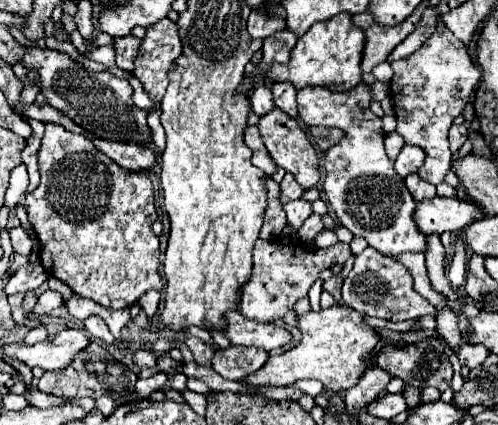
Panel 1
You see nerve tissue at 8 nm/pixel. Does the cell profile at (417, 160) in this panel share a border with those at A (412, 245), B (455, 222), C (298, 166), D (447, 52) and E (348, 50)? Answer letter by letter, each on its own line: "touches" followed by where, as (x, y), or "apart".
A: touches (397, 171)
B: apart
C: apart
D: touches (421, 149)
E: apart

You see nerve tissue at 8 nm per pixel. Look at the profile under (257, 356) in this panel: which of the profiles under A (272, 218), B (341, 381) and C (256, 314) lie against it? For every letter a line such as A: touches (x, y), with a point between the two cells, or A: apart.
A: apart
B: touches (257, 370)
C: apart

